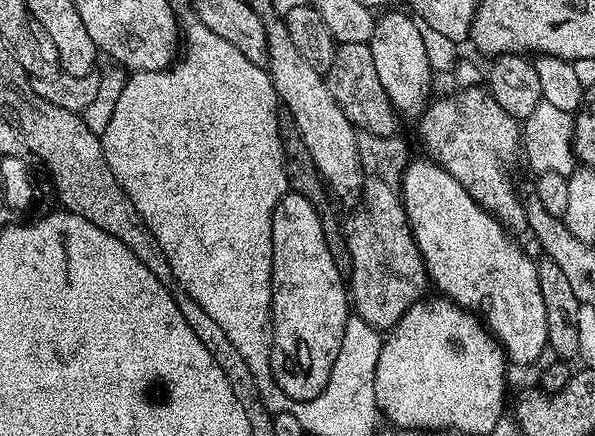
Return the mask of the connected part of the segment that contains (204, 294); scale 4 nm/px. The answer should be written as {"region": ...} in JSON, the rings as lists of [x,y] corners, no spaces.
{"region":[[[192,20],[191,26],[186,26],[185,40],[181,45],[181,56],[172,64],[169,71],[161,73],[132,72],[127,79],[127,86],[121,92],[121,99],[117,100],[116,110],[109,121],[108,129],[103,141],[103,154],[117,179],[117,183],[129,195],[133,207],[137,208],[142,221],[155,236],[155,241],[163,248],[167,262],[171,268],[171,276],[177,282],[182,292],[188,293],[209,315],[221,326],[221,331],[237,347],[241,359],[249,366],[249,371],[257,383],[257,391],[261,391],[261,399],[271,407],[277,401],[277,386],[271,375],[271,268],[273,267],[273,239],[271,238],[271,220],[273,211],[281,198],[289,192],[287,188],[287,166],[283,152],[283,140],[279,134],[279,97],[266,68],[247,61],[245,55],[239,54],[231,48],[229,42],[218,38],[212,31],[204,29],[201,22]]]}

